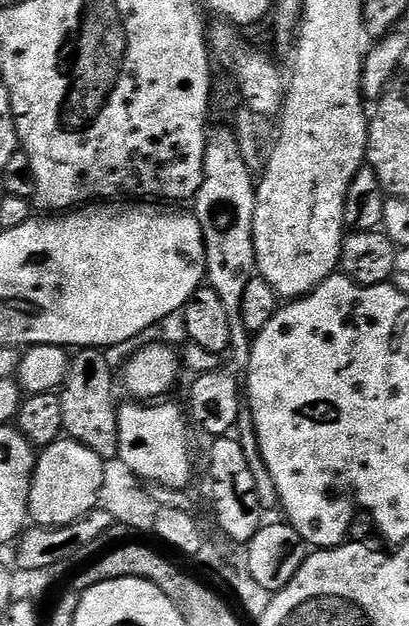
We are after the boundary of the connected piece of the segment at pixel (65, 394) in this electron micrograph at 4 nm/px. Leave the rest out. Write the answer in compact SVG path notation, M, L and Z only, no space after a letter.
M95 348L80 349L70 359L65 387L60 389L59 395L63 402L64 435L87 446L87 450L95 450L95 454L99 454L102 460L113 462L117 460L119 446L119 384L113 381L113 368L105 356L108 355L104 351Z

